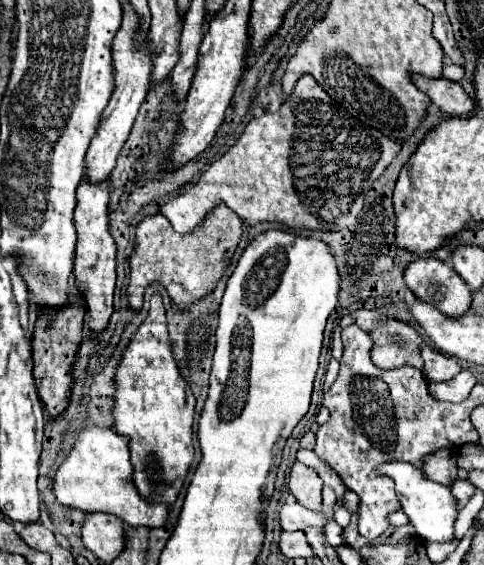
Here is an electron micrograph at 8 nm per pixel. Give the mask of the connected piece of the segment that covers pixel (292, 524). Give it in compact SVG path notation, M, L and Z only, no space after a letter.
M298 503L294 505L284 505L282 511L280 511L280 525L284 531L300 531L308 525L322 525L324 521L320 521L320 515L306 509L306 507L300 507Z

